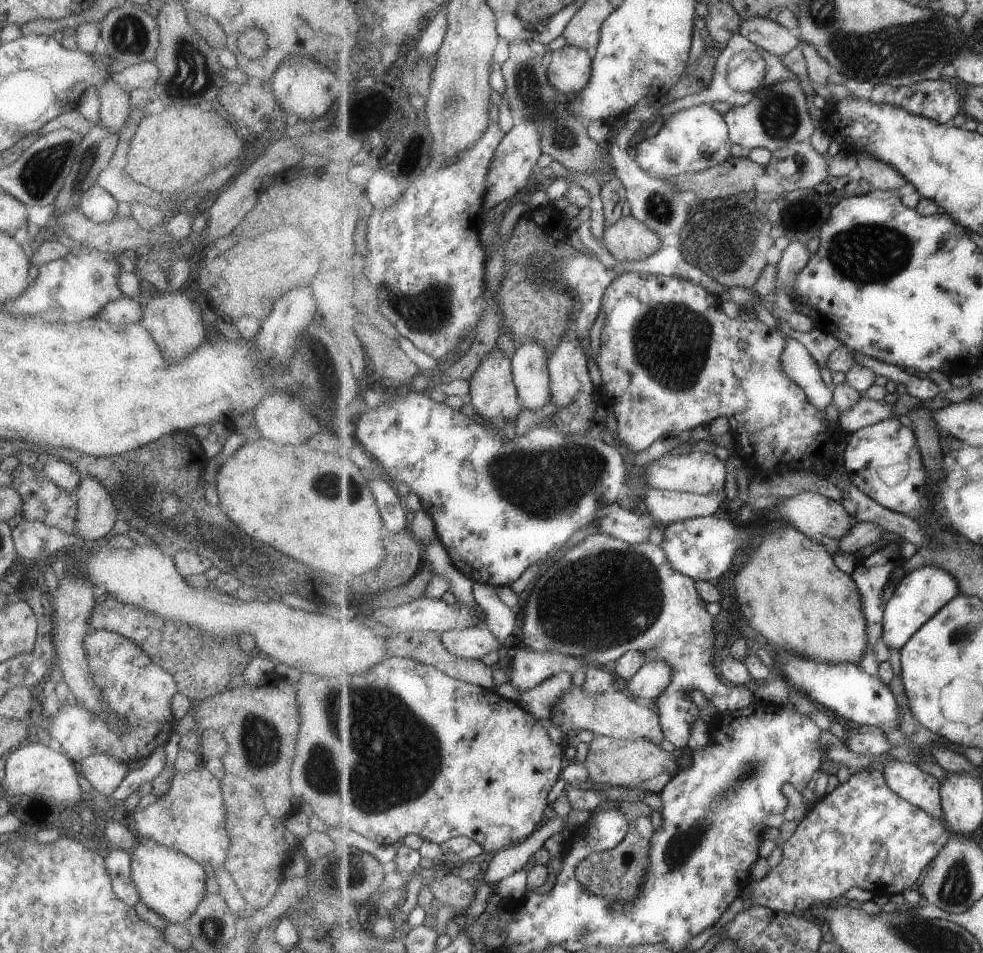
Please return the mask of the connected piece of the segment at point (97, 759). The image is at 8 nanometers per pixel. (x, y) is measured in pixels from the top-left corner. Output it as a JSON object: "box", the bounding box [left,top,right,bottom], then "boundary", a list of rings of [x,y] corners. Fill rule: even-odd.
{"box":[77,753,135,798],"boundary":[[[104,753],[88,755],[77,765],[81,776],[89,781],[91,787],[108,798],[135,766],[120,762]]]}

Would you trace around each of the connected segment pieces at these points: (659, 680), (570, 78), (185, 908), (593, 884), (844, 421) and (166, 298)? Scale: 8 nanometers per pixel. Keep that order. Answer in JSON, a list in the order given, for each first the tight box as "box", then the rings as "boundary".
[{"box":[627,660,673,703],"boundary":[[[665,660],[647,661],[629,681],[627,691],[642,703],[656,701],[673,680],[673,666]]]},{"box":[548,45,594,97],"boundary":[[[567,45],[557,49],[549,64],[548,80],[564,97],[577,96],[593,78],[594,58],[586,49]]]},{"box":[129,843,207,924],"boundary":[[[139,843],[129,854],[131,879],[139,901],[165,918],[168,924],[185,924],[207,894],[203,868],[185,854],[154,843]]]},{"box":[576,816,655,903],"boundary":[[[641,816],[630,820],[627,836],[613,850],[592,852],[577,866],[576,876],[583,888],[595,896],[603,896],[612,903],[635,902],[637,894],[645,884],[645,876],[650,863],[651,840],[655,834],[653,820]]]},{"box":[839,398,893,434],"boundary":[[[862,398],[853,411],[840,418],[839,425],[849,434],[853,434],[867,426],[893,418],[892,407],[883,401],[875,402]]]},{"box":[140,291,206,364],"boundary":[[[181,291],[155,293],[142,307],[140,325],[151,335],[165,362],[177,364],[195,348],[199,348],[206,338],[206,330],[201,322],[199,308],[194,300]]]}]

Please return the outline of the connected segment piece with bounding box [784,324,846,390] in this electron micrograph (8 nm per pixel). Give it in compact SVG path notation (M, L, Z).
M786 324L784 327L789 336L793 336L794 340L801 342L801 344L811 352L811 355L815 358L815 362L819 364L823 382L834 390L835 387L832 384L832 372L827 367L827 361L838 349L841 349L846 345L839 338L825 333L823 330L814 329L809 333L801 333L791 328L791 325L789 324Z

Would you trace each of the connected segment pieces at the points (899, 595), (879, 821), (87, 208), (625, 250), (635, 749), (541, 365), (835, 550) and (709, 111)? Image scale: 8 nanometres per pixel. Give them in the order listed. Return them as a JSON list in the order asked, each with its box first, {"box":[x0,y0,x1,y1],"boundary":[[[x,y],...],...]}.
[{"box":[883,564,961,648],"boundary":[[[937,564],[924,565],[905,575],[895,588],[884,608],[883,640],[888,647],[901,648],[911,640],[929,620],[932,620],[947,604],[961,594],[960,581],[953,573]]]},{"box":[741,767,952,915],"boundary":[[[870,767],[860,769],[810,808],[795,834],[783,844],[782,861],[763,880],[749,882],[741,898],[747,898],[757,906],[769,907],[775,912],[795,915],[812,907],[813,902],[841,902],[845,892],[851,888],[870,891],[873,896],[901,895],[901,892],[917,885],[923,870],[934,862],[951,836],[952,831],[943,818],[930,816],[923,808],[914,806],[891,790],[883,770]]]},{"box":[77,185,117,222],"boundary":[[[93,185],[83,192],[77,209],[91,222],[111,222],[116,215],[117,203],[112,194]]]},{"box":[602,214,661,262],"boundary":[[[632,214],[604,229],[602,240],[617,262],[645,260],[661,250],[661,238]]]},{"box":[585,734,693,788],"boundary":[[[596,734],[593,742],[589,743],[585,765],[595,783],[635,788],[637,784],[663,772],[670,772],[674,776],[683,768],[691,766],[691,762],[693,760],[690,755],[684,752],[667,752],[643,738],[630,741]]]},{"box":[512,340,552,411],"boundary":[[[527,340],[512,358],[514,383],[522,406],[531,411],[552,402],[550,354],[537,342]]]},{"box":[822,523,883,555],"boundary":[[[855,523],[842,538],[835,539],[832,537],[824,537],[822,546],[826,550],[834,554],[852,554],[854,555],[861,548],[873,543],[881,541],[883,528],[877,524],[871,523]]]},{"box":[636,103,738,176],"boundary":[[[710,103],[695,104],[675,114],[664,117],[661,130],[637,146],[636,161],[651,175],[675,176],[691,172],[703,172],[723,164],[729,156],[738,151],[731,142],[729,125],[724,116],[711,108]]]}]

